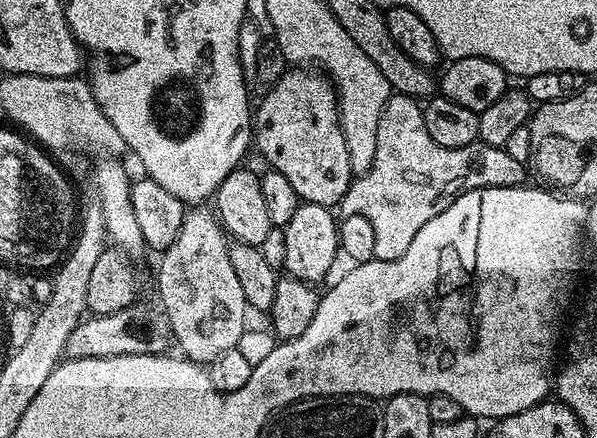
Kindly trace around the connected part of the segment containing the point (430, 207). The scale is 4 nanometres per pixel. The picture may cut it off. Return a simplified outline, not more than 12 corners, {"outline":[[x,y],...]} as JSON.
{"outline":[[394,93],[374,165],[341,216],[374,225],[394,261],[462,193],[519,187],[525,164],[479,141],[438,145]]}

